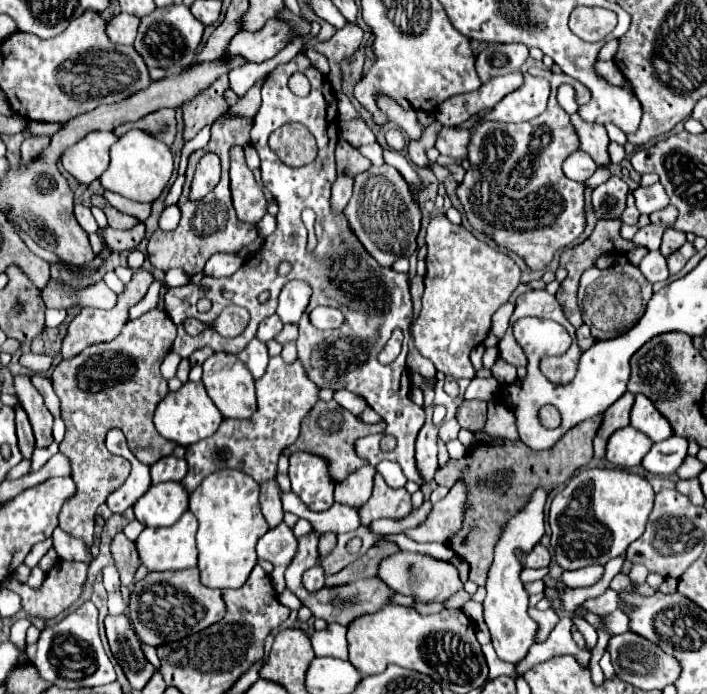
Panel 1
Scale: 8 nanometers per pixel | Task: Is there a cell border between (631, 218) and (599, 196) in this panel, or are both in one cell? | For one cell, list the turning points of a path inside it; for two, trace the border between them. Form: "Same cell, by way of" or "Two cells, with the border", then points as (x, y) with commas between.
Two cells, with the border (621, 219), (622, 214), (624, 214), (624, 210), (626, 210), (627, 197), (629, 196), (629, 191)

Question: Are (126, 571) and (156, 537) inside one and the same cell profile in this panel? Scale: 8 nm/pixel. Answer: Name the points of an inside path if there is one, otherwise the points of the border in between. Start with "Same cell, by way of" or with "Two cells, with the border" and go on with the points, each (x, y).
Two cells, with the border (135, 541), (141, 565)

